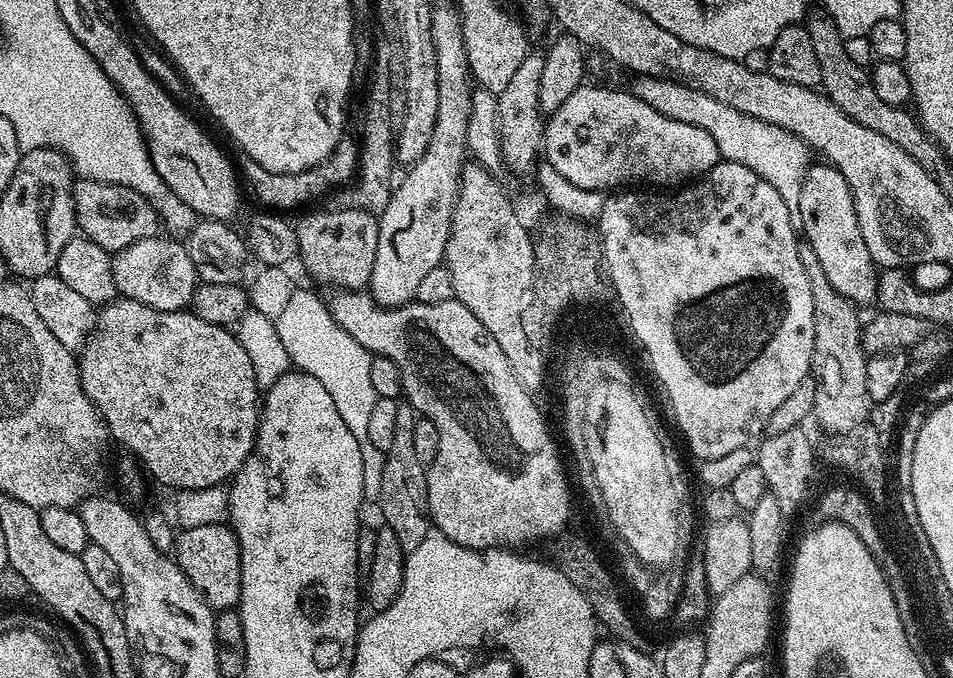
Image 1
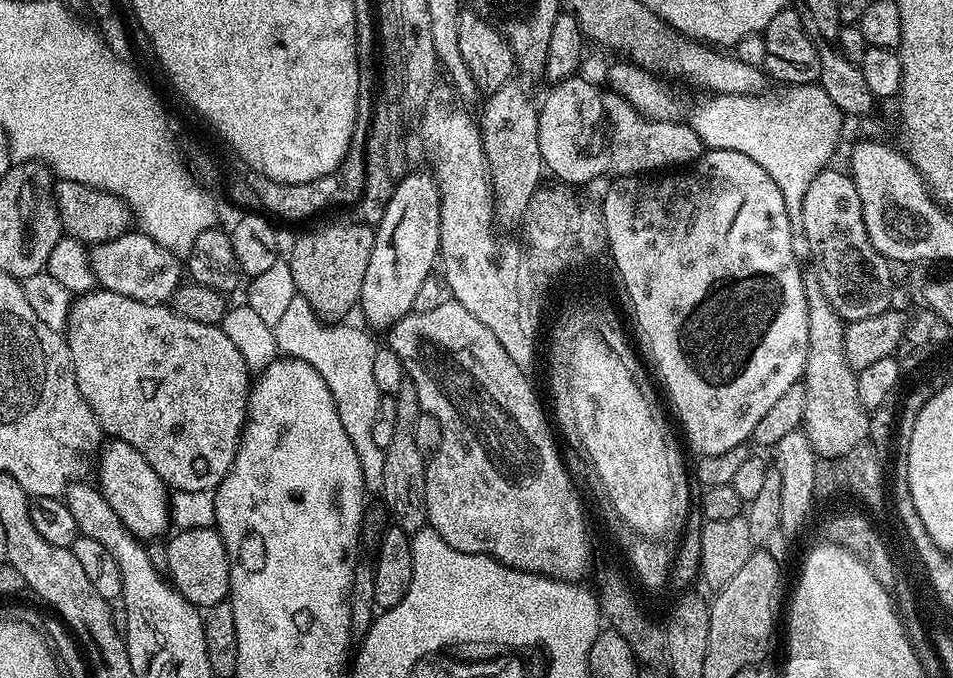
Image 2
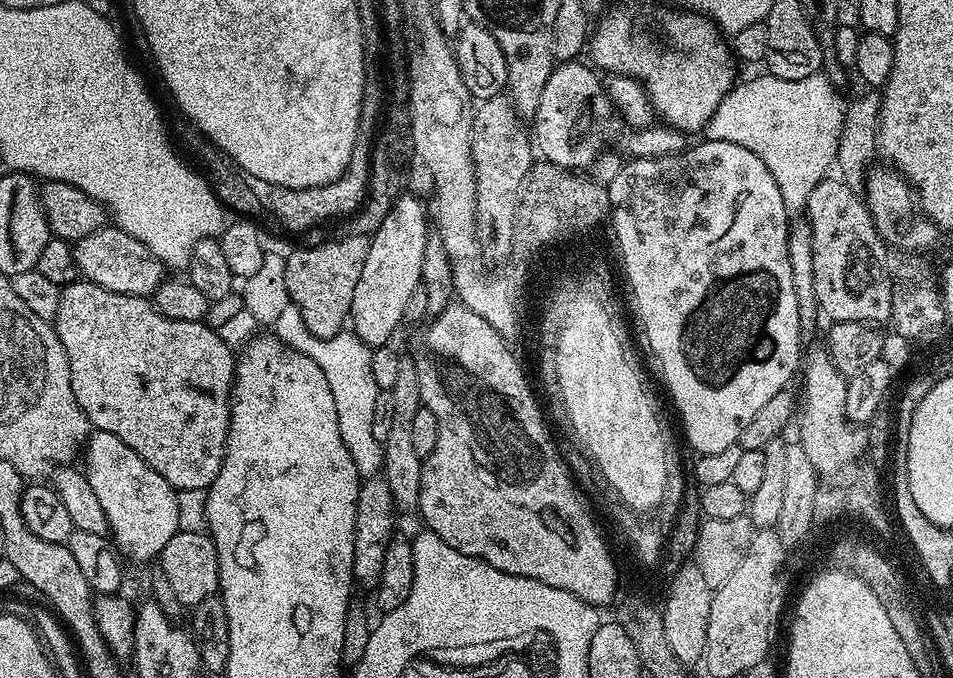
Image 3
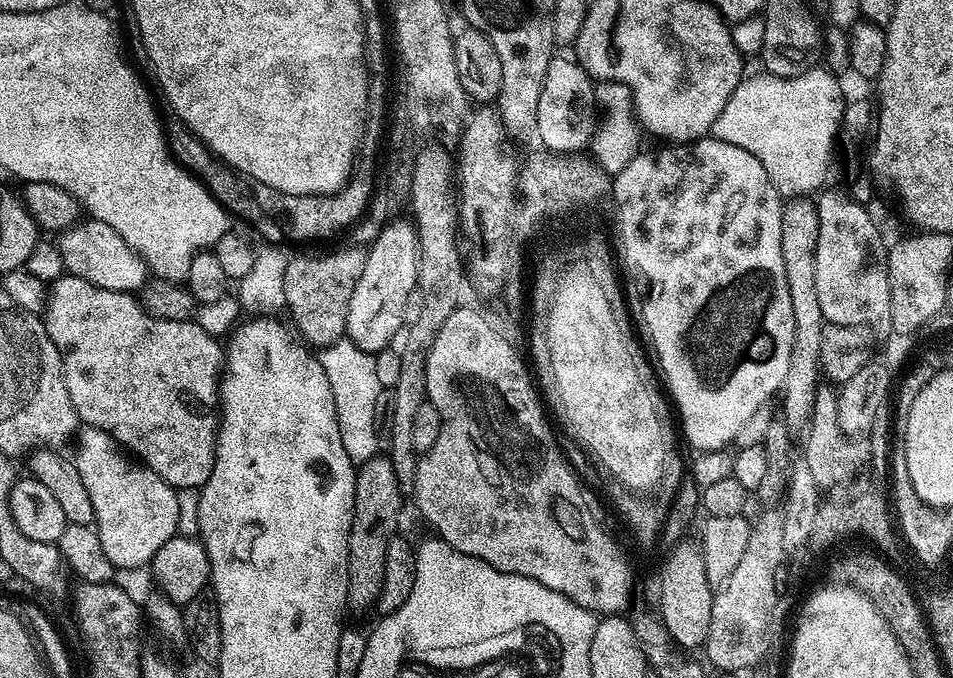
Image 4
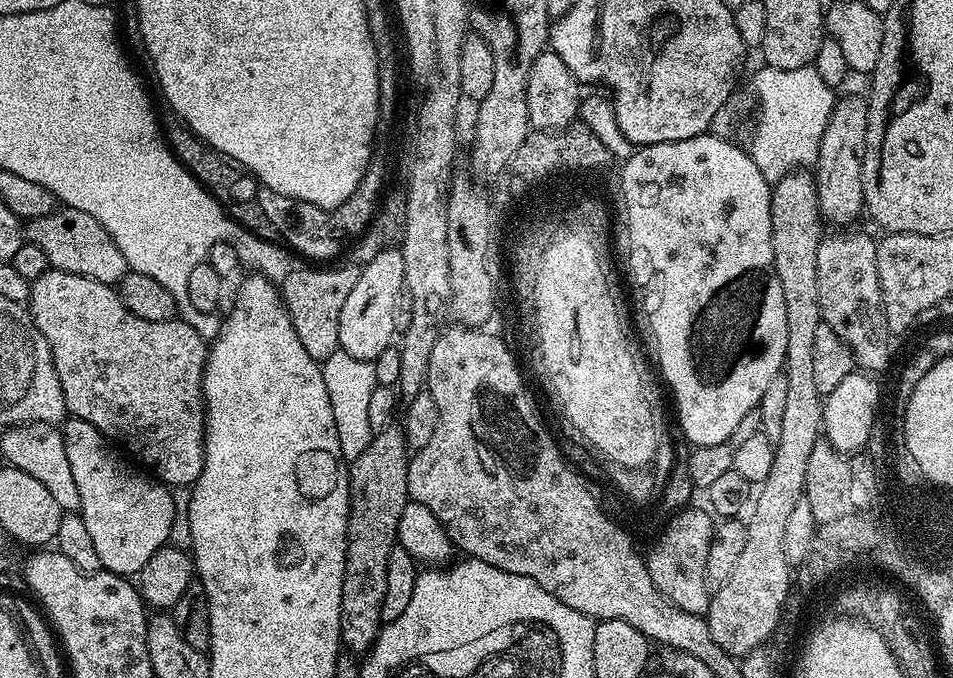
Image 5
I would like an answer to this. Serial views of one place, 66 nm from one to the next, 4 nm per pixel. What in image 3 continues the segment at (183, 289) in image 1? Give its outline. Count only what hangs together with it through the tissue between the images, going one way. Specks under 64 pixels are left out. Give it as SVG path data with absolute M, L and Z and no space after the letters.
M105 226L86 234L72 244L76 271L83 279L94 282L118 294L151 297L166 278L166 269L150 250L136 238L130 238L121 228Z

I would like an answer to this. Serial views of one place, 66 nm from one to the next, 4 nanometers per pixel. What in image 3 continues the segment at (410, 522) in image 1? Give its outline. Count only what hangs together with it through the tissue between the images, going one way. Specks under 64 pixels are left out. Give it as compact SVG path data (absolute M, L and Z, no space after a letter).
M402 359L398 370L398 378L390 389L394 394L394 426L390 426L390 438L382 441L384 445L384 467L382 475L388 481L390 494L394 498L397 509L420 507L420 487L422 486L422 458L418 450L414 450L413 427L414 417L424 403L422 386L419 382L415 359Z

